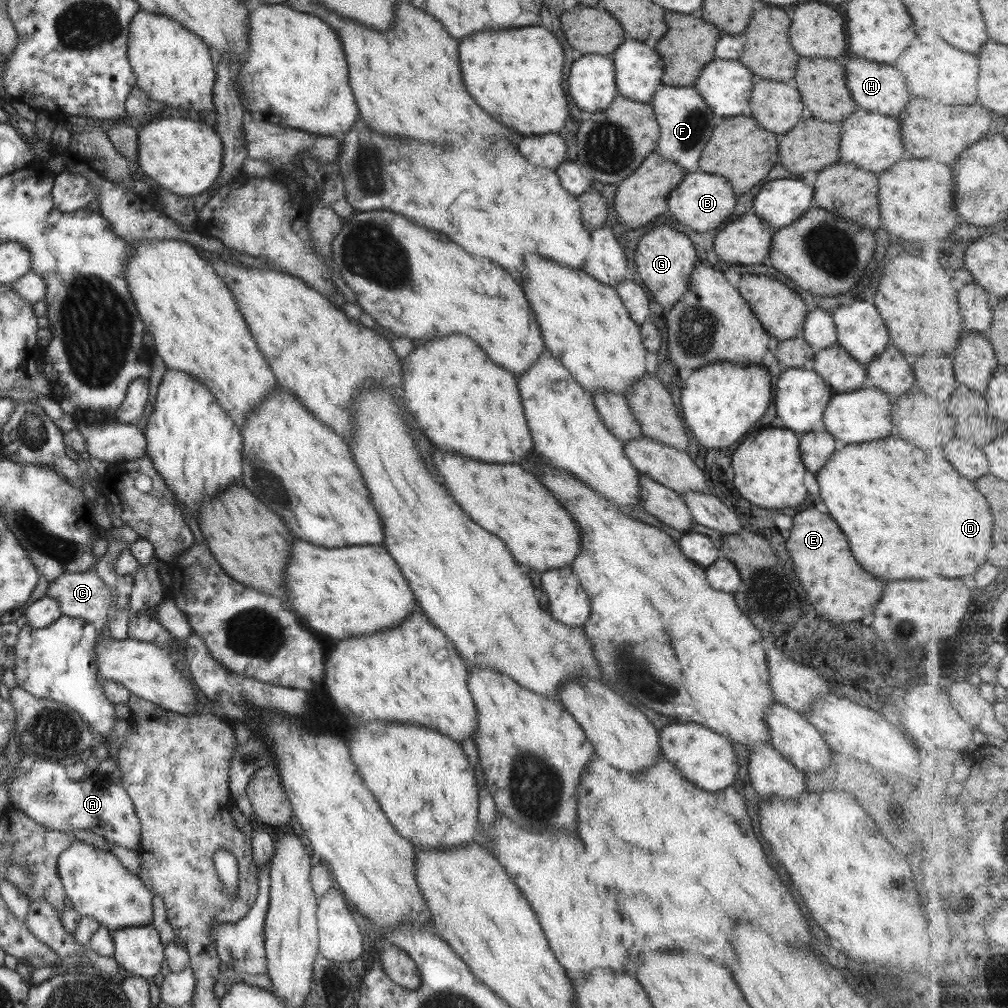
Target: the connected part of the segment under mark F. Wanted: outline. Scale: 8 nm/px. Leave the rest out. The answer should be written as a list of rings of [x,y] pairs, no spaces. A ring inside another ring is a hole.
[[[661,85],[651,96],[650,105],[655,113],[655,121],[659,125],[659,138],[657,138],[655,152],[663,159],[679,164],[687,172],[695,172],[699,154],[705,142],[715,128],[717,118],[705,105],[701,95],[695,87],[672,87]]]

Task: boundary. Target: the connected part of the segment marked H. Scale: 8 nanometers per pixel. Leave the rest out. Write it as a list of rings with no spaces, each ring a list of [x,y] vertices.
[[[853,60],[845,64],[845,82],[847,90],[853,98],[853,102],[869,112],[879,112],[885,116],[897,116],[903,106],[907,104],[907,90],[903,84],[903,76],[899,70],[885,66],[885,64],[873,64],[867,60]]]

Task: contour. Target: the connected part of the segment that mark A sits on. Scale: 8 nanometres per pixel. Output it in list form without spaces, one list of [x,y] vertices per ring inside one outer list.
[[[39,760],[27,772],[21,771],[18,764],[14,767],[8,771],[14,771],[13,781],[7,786],[9,801],[13,804],[13,808],[25,813],[35,824],[39,824],[45,830],[57,830],[63,834],[71,830],[89,830],[111,844],[138,852],[140,846],[139,819],[135,814],[133,803],[120,784],[99,784],[90,778],[71,781],[66,776],[65,767],[51,764],[51,760]]]

